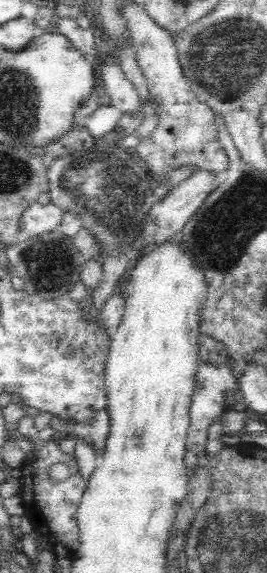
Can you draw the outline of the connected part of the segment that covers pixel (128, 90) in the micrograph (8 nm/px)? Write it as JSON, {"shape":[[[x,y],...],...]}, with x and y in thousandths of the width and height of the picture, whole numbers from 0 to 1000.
{"shape":[[[419,103],[375,117],[367,136],[382,138],[390,162],[416,169],[416,183],[453,199],[506,199],[524,187],[524,168],[498,145]]]}

